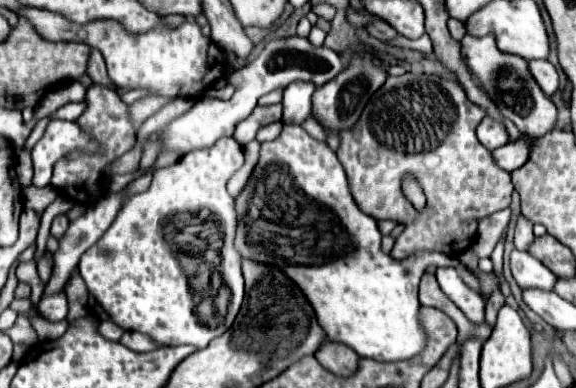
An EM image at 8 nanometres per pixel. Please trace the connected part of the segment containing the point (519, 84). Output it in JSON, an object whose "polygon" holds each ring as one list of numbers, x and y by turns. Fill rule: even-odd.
{"polygon":[[465,34,461,40,461,56,471,76,485,90,485,94,497,106,501,116,511,120,517,126,517,130,521,130,521,134,543,136,553,130,557,120,557,108,545,96,545,92,537,86,535,78,529,74,529,64,525,58,501,52,497,48,493,34,487,34,481,38,473,38,471,34]]}

